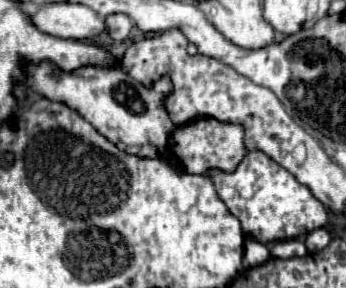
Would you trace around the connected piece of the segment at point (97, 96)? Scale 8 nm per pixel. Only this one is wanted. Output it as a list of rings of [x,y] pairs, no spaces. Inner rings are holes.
[[[43,61],[39,65],[27,67],[25,81],[35,93],[51,101],[63,101],[71,109],[77,109],[81,117],[85,117],[121,151],[133,153],[137,157],[171,157],[169,137],[175,133],[177,125],[171,121],[165,109],[165,97],[173,91],[171,79],[167,75],[159,77],[151,87],[145,87],[139,81],[133,81],[119,67],[81,67],[73,73],[63,73],[51,61]]]

